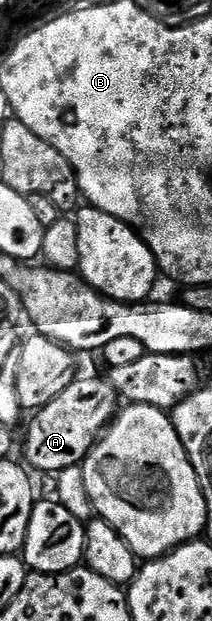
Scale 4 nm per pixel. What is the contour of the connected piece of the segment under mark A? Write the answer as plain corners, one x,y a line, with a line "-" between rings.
81,377
72,381
57,398
32,414
33,422
25,433
24,460
28,468
58,475
65,468
80,466
118,412
119,398
108,380

